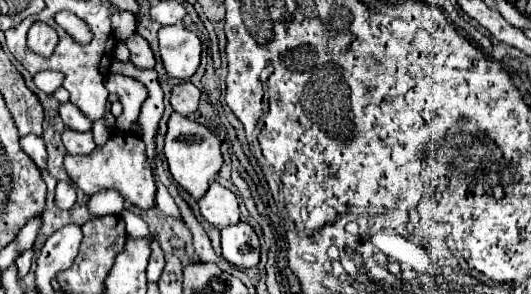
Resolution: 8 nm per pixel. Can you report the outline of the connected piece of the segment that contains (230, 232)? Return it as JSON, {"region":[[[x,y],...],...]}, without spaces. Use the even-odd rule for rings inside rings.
{"region":[[[238,222],[234,226],[226,226],[220,230],[222,234],[222,256],[238,266],[238,268],[252,268],[260,260],[260,244],[258,236],[246,222]]]}

